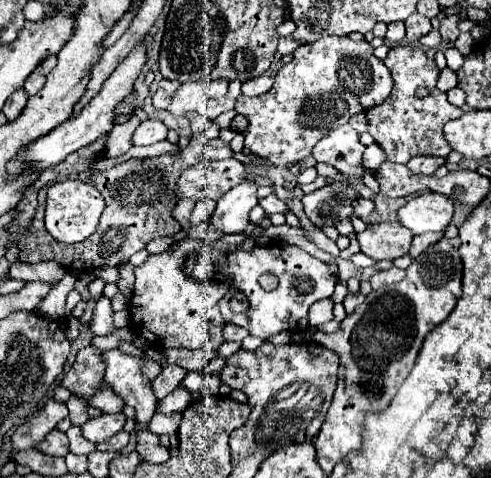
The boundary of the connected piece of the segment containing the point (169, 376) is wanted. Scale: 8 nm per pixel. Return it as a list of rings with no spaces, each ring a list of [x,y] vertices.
[[[167,364],[167,366],[163,366],[161,374],[153,380],[153,390],[155,390],[157,398],[161,400],[161,398],[165,398],[169,392],[173,392],[175,388],[179,388],[185,376],[187,376],[187,372],[185,372],[181,366],[177,366],[177,364]]]

